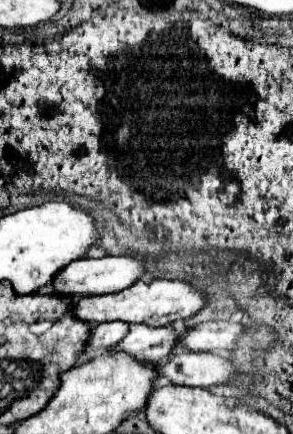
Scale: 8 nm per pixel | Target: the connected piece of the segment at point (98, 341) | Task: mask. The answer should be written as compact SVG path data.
M105 322L105 324L93 324L91 326L91 350L111 350L117 346L123 336L129 332L129 324L125 322Z

